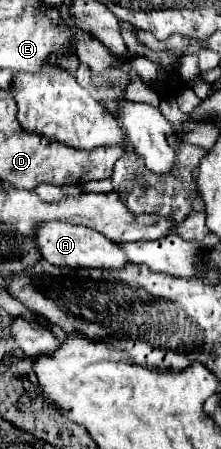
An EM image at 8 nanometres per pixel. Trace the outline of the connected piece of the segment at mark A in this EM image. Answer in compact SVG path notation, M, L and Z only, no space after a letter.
M44 222L38 230L34 230L36 246L40 250L40 256L54 264L54 266L66 266L66 268L122 268L128 260L124 252L108 238L104 238L100 232L90 230L86 226L76 226L68 222Z

